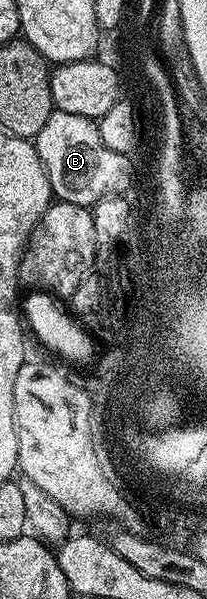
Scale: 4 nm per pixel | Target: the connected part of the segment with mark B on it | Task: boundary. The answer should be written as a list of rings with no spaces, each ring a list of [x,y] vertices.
[[[54,110],[35,137],[37,153],[49,179],[50,193],[57,200],[92,206],[102,197],[121,194],[131,180],[131,160],[126,153],[111,150],[90,117]]]

